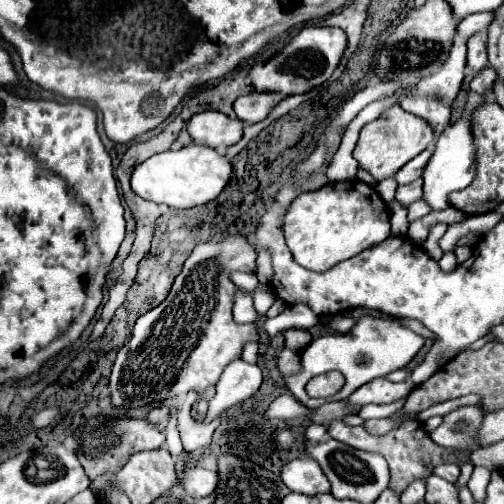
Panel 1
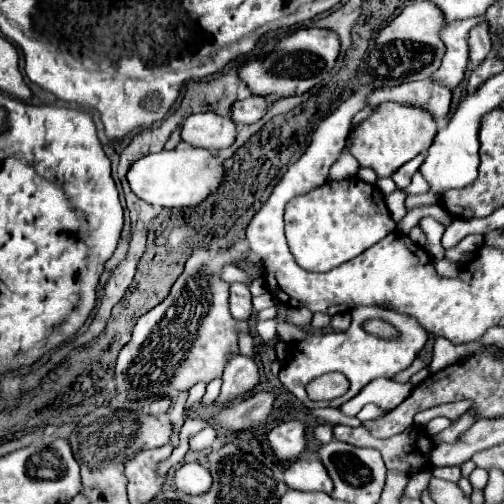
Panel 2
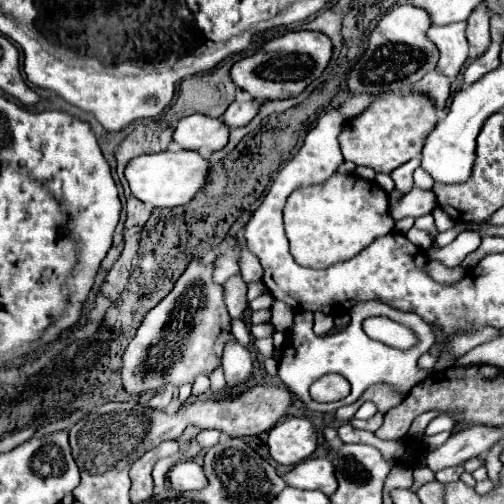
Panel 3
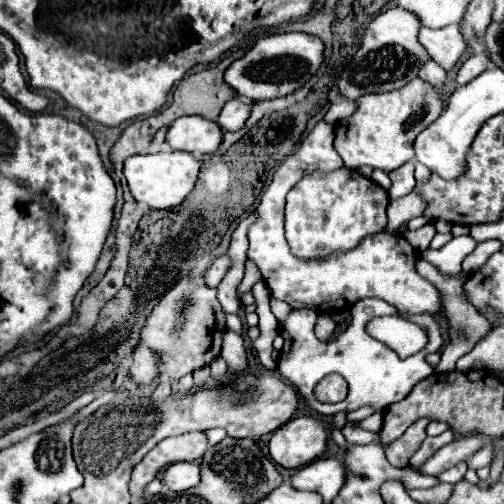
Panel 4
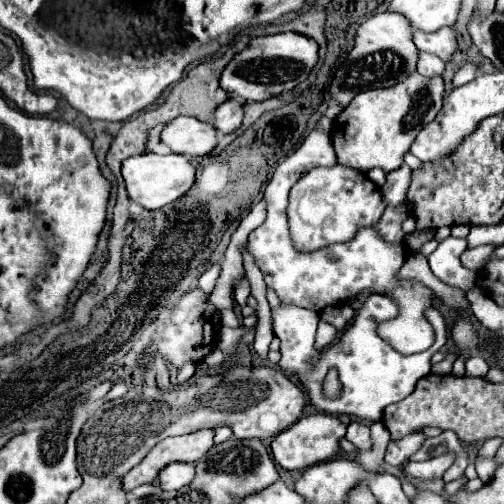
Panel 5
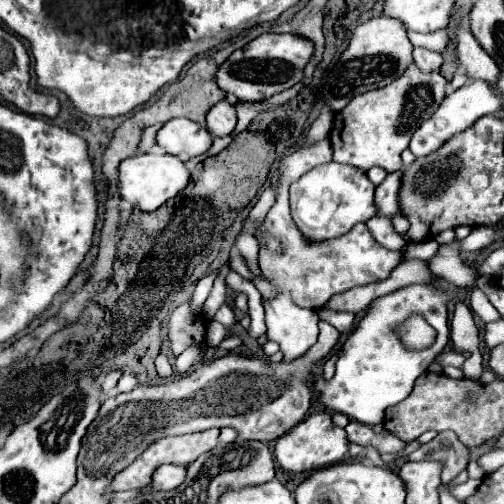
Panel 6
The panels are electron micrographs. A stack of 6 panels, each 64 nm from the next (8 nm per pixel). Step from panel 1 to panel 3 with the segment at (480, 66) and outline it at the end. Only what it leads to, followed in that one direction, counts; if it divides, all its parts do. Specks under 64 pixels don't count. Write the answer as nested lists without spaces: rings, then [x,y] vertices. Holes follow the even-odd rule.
[[[480,6],[472,12],[472,16],[468,18],[468,28],[466,28],[466,38],[470,42],[470,46],[474,48],[476,56],[482,56],[486,52],[486,48],[490,46],[490,12]]]

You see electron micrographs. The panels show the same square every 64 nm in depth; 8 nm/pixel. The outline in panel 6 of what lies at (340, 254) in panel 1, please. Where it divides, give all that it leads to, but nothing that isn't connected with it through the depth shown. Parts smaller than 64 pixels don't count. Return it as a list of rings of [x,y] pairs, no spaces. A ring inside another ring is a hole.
[[[328,162],[312,168],[290,186],[290,214],[300,234],[310,242],[340,238],[358,222],[368,222],[378,214],[374,202],[374,184],[354,166]]]

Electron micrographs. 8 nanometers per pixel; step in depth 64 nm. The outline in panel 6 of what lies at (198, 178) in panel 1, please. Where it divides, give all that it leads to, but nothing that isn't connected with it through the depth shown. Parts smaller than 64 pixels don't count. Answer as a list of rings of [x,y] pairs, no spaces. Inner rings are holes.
[[[150,154],[126,158],[120,164],[120,174],[118,174],[120,196],[144,212],[152,212],[152,210],[160,208],[164,202],[168,202],[180,190],[184,190],[188,186],[188,182],[190,182],[188,168],[184,166],[184,162],[178,156],[172,156],[172,154],[162,154],[162,158],[152,158]]]

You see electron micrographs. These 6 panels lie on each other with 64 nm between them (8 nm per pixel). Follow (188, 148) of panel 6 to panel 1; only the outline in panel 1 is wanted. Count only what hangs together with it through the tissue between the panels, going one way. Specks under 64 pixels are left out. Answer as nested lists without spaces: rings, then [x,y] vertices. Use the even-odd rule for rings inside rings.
[[[206,110],[194,114],[188,122],[188,132],[194,142],[206,144],[212,148],[232,146],[242,138],[244,122],[236,116],[226,116],[216,110]]]

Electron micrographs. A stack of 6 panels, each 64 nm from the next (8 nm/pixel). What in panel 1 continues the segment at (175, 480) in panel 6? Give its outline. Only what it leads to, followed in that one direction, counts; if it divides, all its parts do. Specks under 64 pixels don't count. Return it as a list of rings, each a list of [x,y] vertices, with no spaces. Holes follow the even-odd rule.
[[[186,466],[180,476],[180,484],[192,498],[198,500],[214,492],[218,484],[218,474],[200,466]]]

